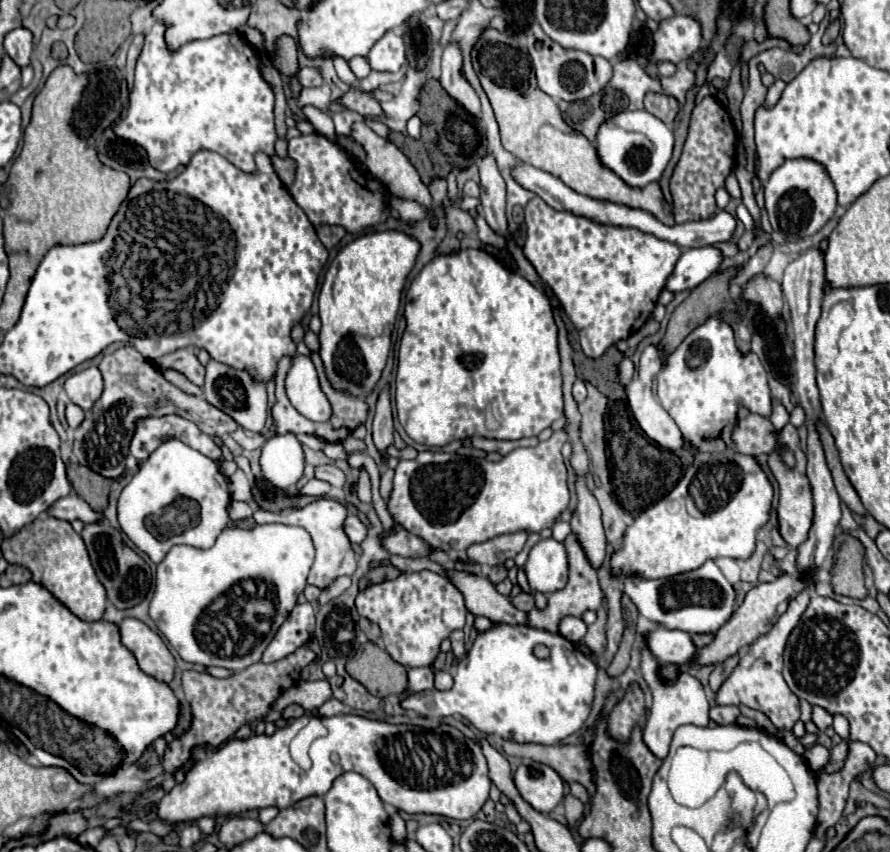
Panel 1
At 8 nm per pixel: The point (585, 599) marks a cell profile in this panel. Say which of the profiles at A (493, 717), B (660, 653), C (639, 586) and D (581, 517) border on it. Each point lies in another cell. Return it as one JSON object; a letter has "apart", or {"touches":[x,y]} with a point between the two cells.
{"A":{"touches":[542,629]},"B":"apart","C":"apart","D":{"touches":[583,552]}}

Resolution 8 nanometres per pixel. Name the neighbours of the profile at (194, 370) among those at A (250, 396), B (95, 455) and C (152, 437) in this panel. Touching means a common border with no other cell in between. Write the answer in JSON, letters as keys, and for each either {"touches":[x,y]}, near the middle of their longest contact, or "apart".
{"A":{"touches":[203,377]},"B":{"touches":[155,367]},"C":"apart"}

